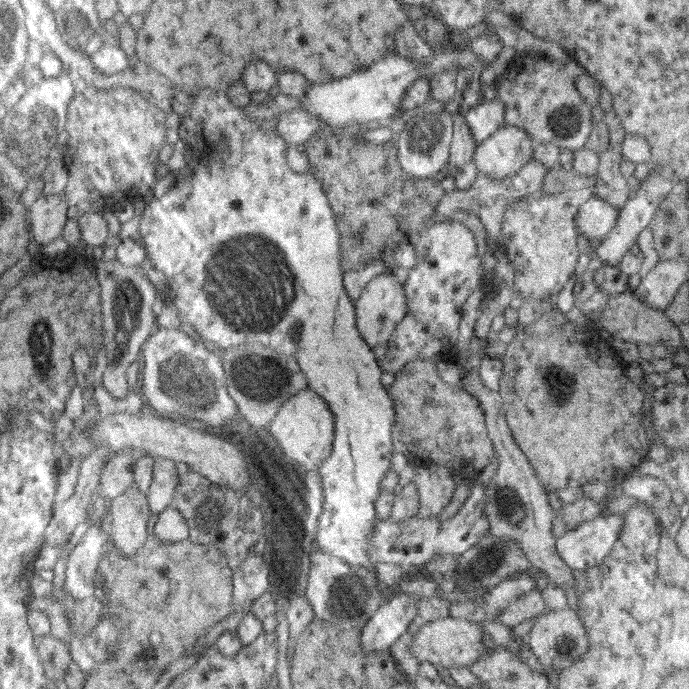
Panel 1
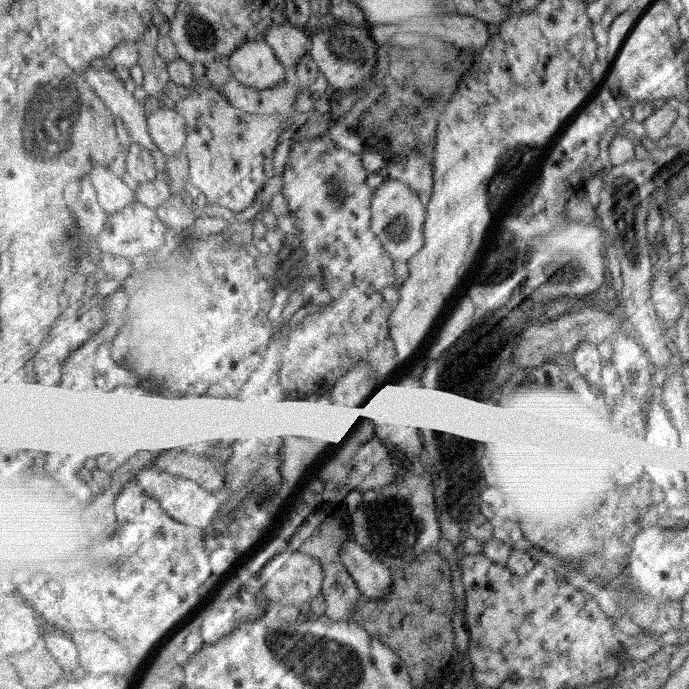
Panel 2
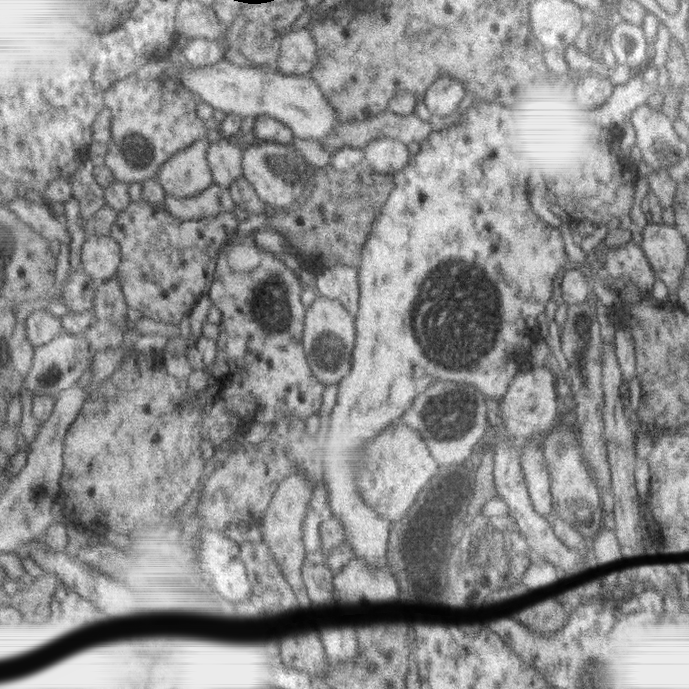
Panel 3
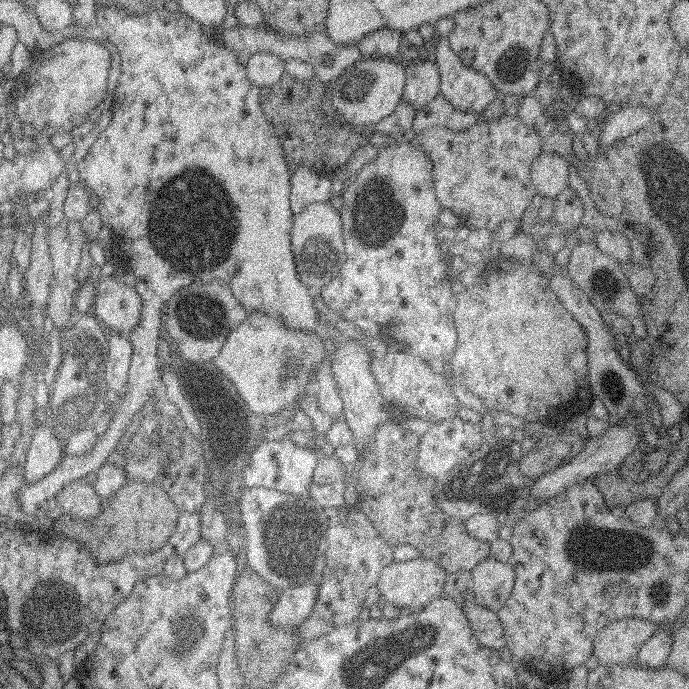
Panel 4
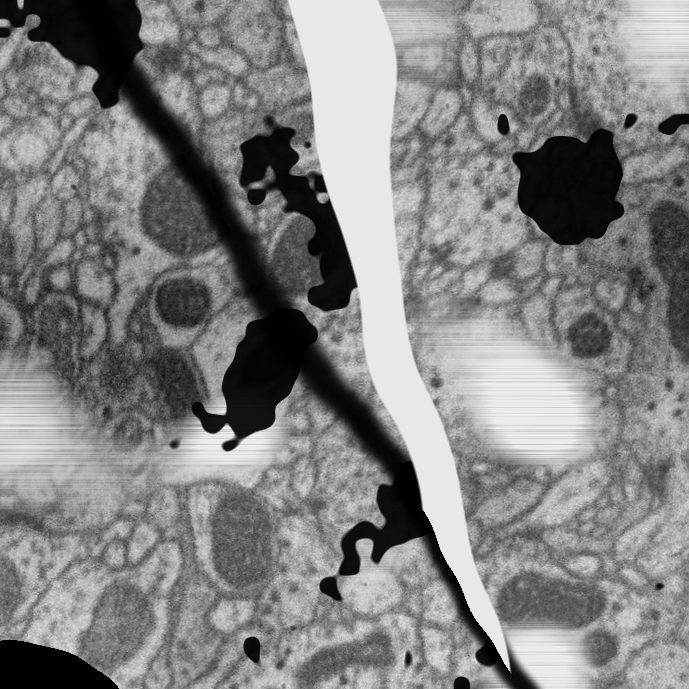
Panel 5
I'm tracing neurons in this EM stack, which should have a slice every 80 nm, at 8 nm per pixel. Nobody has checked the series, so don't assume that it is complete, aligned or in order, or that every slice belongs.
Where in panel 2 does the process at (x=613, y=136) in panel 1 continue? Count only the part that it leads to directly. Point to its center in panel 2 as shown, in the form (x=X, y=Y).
(x=156, y=68)

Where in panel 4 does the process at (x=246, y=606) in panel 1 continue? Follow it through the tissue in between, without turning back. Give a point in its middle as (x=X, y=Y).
(x=55, y=595)

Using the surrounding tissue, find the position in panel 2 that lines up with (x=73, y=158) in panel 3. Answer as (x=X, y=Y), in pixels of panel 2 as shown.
(x=138, y=28)

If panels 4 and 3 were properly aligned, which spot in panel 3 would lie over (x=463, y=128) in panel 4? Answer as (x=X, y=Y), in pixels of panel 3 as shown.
(x=185, y=213)

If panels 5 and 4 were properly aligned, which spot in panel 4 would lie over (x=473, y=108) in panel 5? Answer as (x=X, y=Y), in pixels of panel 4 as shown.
(x=449, y=82)

